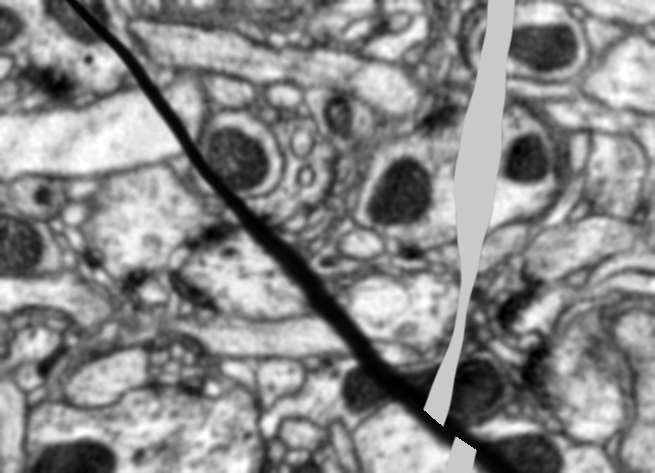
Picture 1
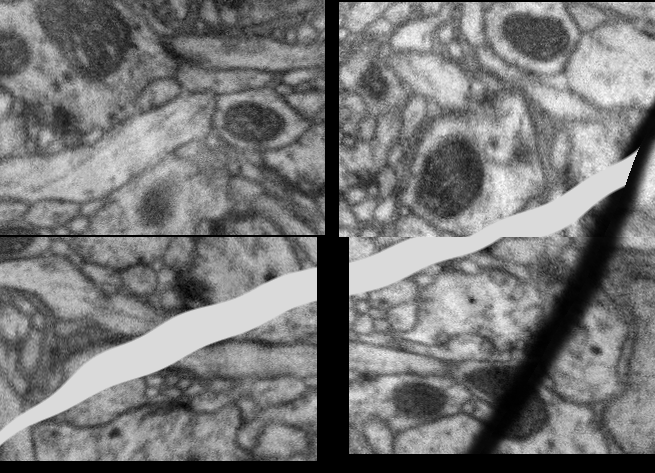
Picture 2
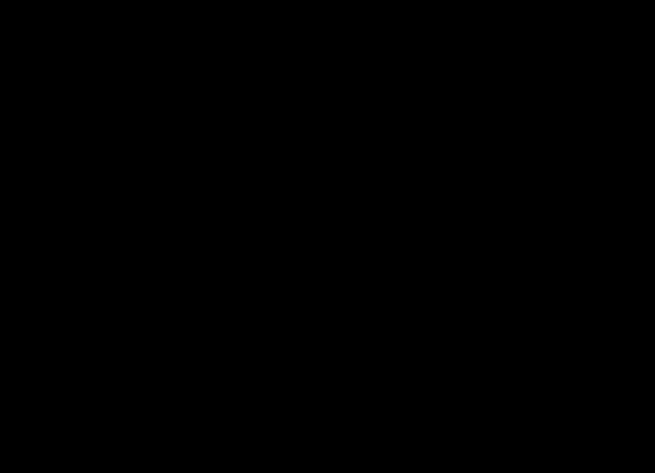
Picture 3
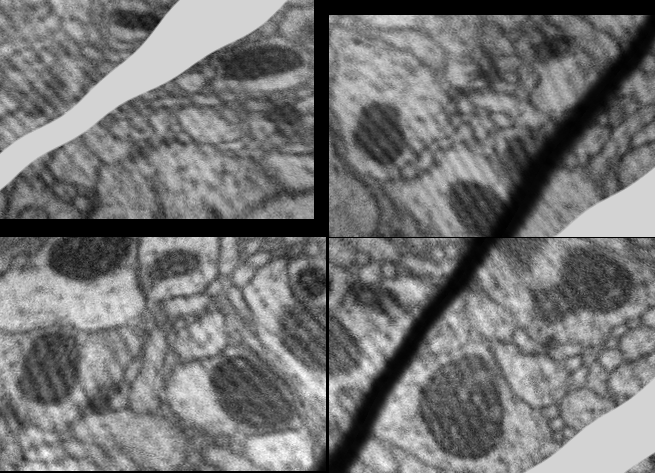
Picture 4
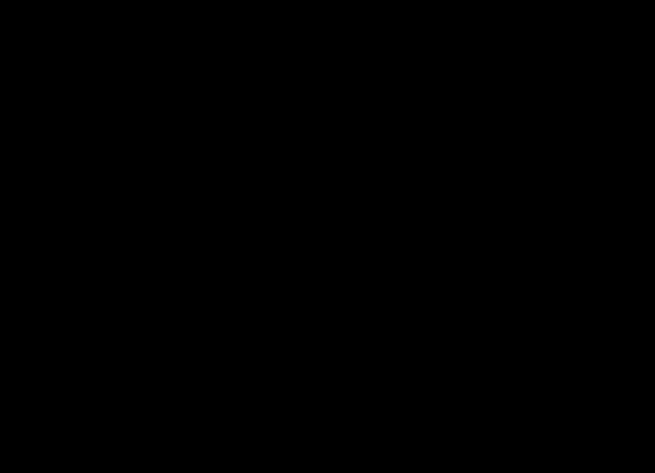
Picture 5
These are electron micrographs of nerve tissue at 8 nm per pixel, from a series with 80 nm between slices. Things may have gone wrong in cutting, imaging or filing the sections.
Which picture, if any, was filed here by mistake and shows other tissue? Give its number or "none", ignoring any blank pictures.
none

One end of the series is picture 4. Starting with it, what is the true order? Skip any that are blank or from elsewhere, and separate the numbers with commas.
4, 2, 1

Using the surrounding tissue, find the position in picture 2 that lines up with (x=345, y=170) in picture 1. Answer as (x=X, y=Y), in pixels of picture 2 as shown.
(x=398, y=145)

